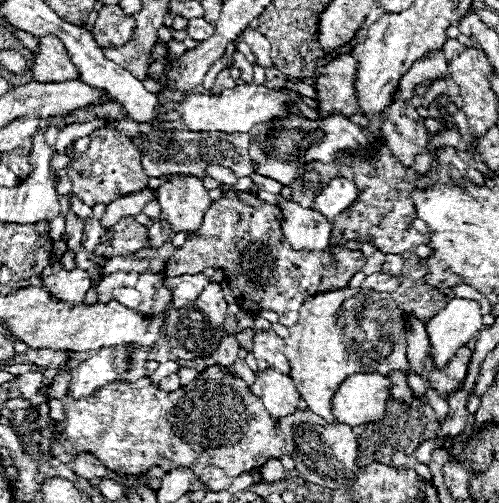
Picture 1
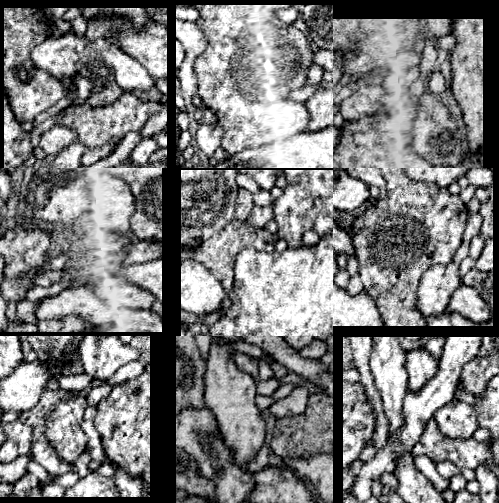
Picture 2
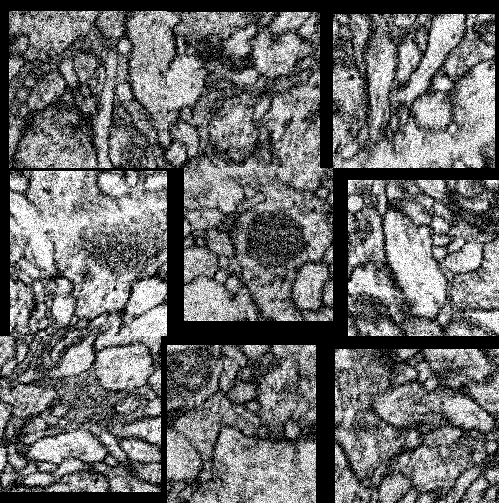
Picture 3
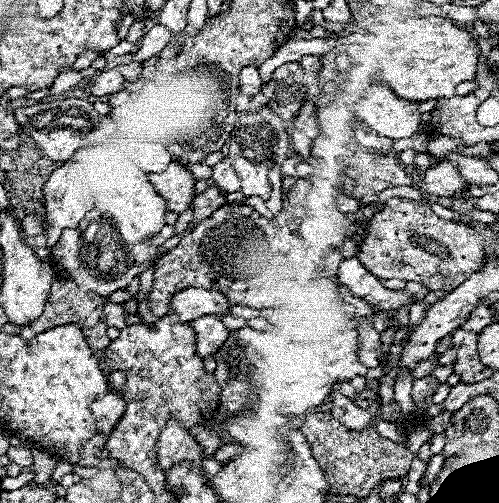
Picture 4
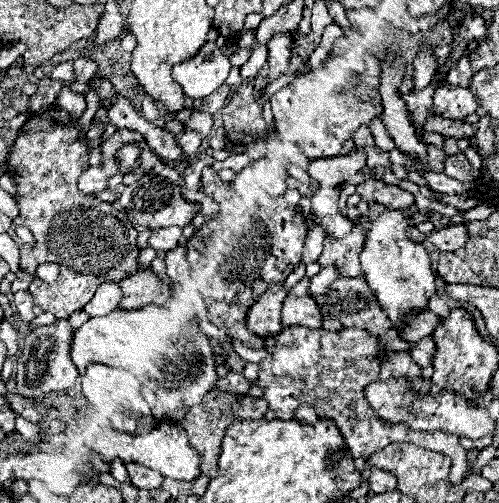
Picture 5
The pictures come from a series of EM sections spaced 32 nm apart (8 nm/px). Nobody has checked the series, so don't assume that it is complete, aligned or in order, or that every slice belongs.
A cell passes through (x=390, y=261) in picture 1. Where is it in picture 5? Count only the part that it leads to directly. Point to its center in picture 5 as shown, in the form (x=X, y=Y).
(x=235, y=384)

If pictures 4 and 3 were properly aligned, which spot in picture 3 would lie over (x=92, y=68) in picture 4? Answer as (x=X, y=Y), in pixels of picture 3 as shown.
(x=42, y=317)

